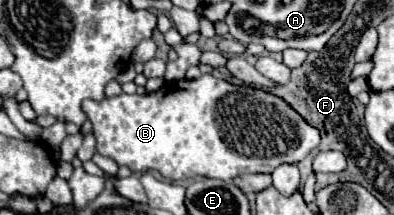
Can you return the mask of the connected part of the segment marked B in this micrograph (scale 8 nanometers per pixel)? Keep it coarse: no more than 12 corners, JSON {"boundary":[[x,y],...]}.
{"boundary":[[202,74],[84,100],[96,150],[168,180],[300,162],[320,132]]}

